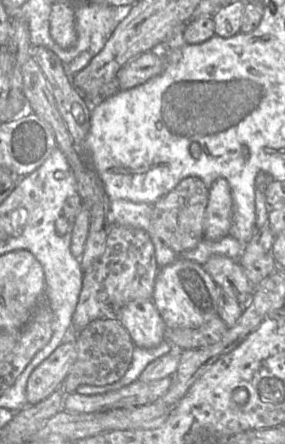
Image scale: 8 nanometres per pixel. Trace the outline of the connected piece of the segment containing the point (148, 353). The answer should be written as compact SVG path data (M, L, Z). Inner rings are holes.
M167 341L153 348L135 346L132 362L126 373L118 381L103 386L81 385L75 392L82 395L97 395L116 391L128 386L138 380L140 374L149 363L166 354L171 349L172 346Z

